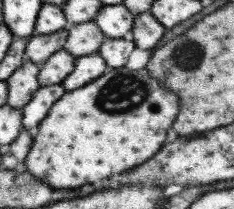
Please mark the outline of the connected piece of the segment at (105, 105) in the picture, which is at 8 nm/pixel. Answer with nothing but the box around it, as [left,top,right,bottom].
[24,66,178,190]

